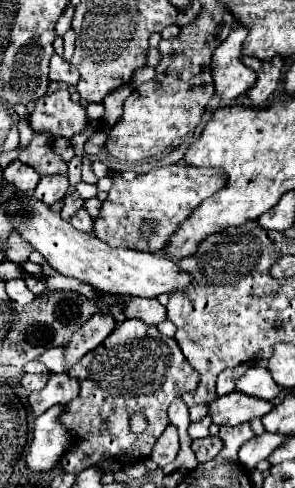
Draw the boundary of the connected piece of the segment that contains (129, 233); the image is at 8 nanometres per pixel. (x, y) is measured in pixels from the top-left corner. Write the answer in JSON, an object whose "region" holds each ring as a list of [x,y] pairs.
{"region":[[[184,159],[168,167],[150,169],[132,181],[114,177],[114,185],[100,207],[100,215],[94,223],[94,233],[98,239],[110,247],[126,247],[144,253],[158,253],[170,241],[170,235],[190,217],[190,211],[202,203],[202,199],[214,195],[222,189],[222,175],[218,171],[204,167],[190,167]]]}

